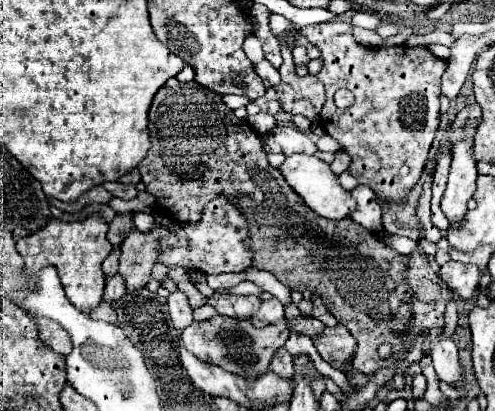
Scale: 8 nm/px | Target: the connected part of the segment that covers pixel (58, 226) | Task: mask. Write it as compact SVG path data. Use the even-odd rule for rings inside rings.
M98 212L86 216L80 222L64 222L58 218L50 218L44 228L40 228L28 238L20 238L16 242L16 248L24 258L28 272L38 272L42 266L52 264L58 270L68 300L78 310L90 312L100 304L104 292L104 274L100 266L112 250L106 232L108 232L108 222Z

